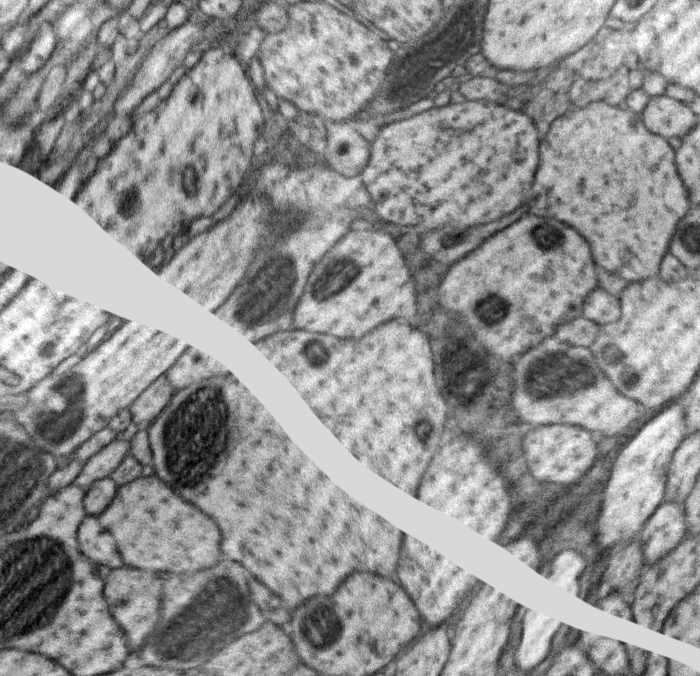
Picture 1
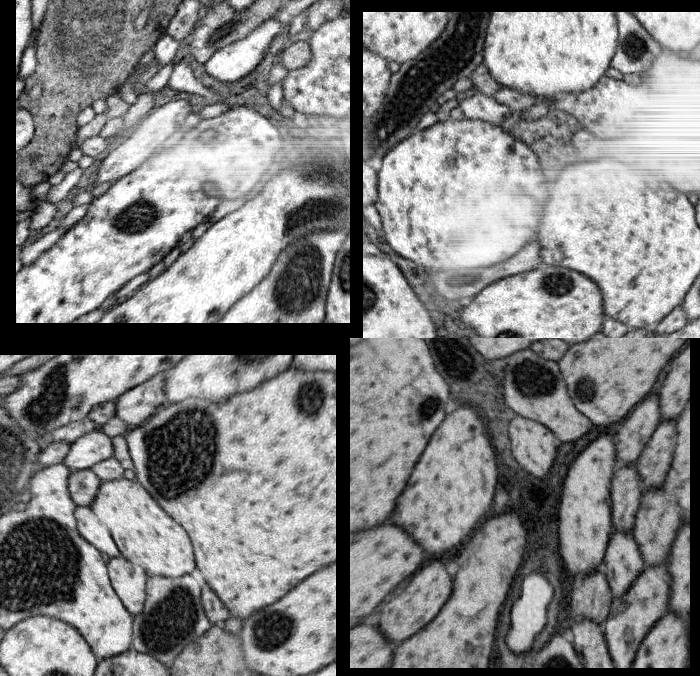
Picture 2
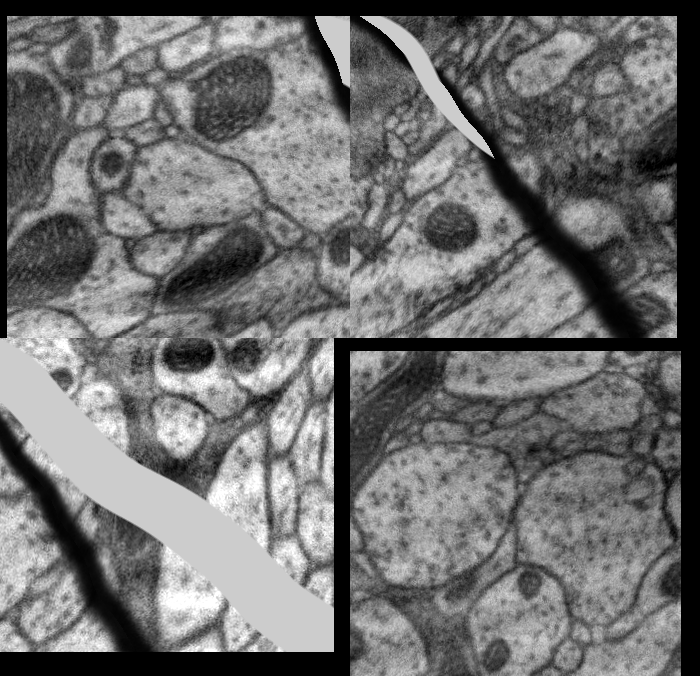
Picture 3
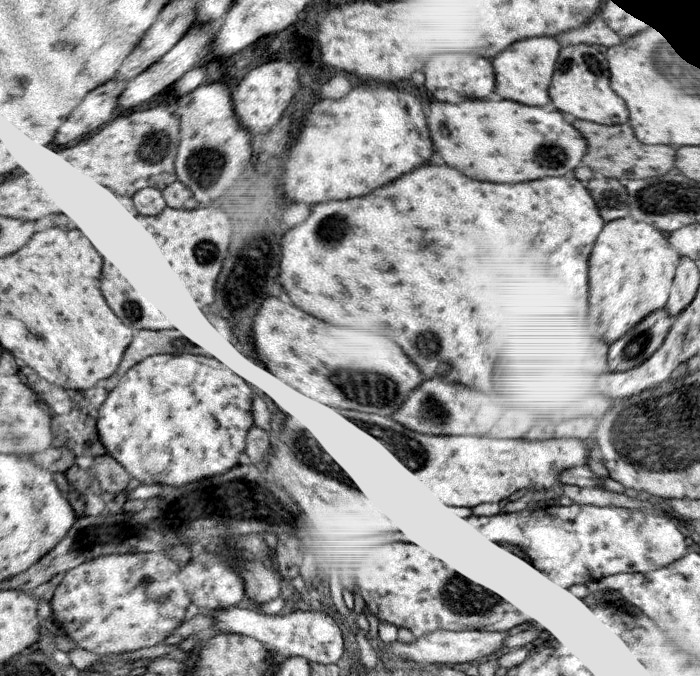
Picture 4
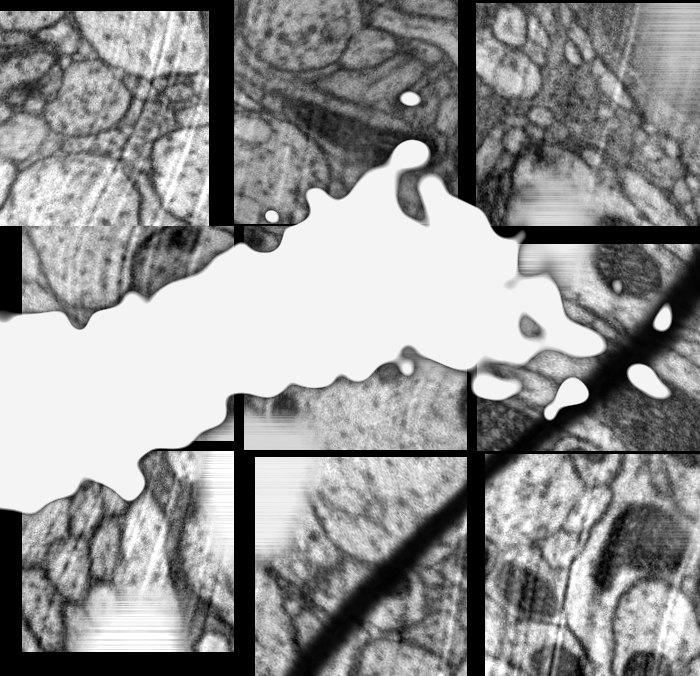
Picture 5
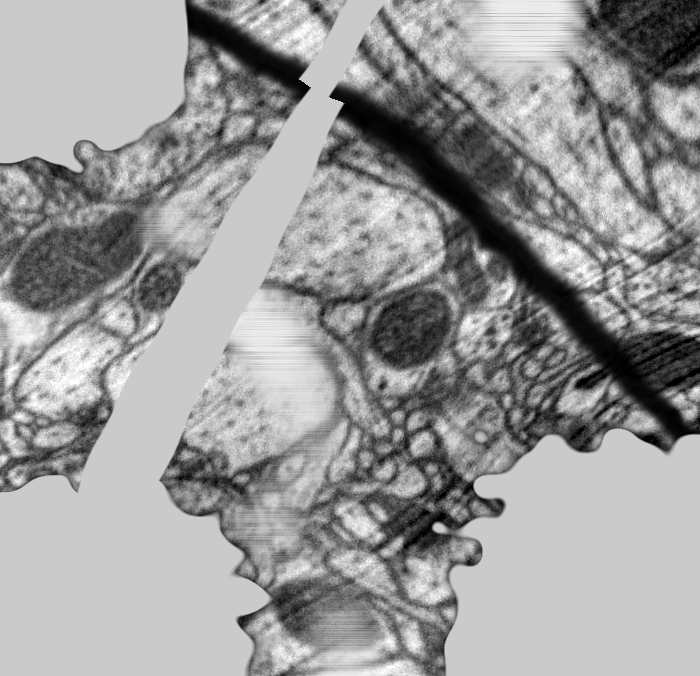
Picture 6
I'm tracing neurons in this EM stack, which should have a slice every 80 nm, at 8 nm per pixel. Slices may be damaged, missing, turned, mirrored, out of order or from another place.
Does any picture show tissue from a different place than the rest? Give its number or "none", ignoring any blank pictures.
6

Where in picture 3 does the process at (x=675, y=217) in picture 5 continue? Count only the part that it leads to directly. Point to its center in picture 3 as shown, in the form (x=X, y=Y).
(x=430, y=170)

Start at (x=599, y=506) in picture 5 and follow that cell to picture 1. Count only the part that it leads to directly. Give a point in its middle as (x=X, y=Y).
(x=95, y=543)

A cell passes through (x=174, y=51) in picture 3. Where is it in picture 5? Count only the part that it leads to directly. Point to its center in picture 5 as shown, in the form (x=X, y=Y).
(x=533, y=388)

